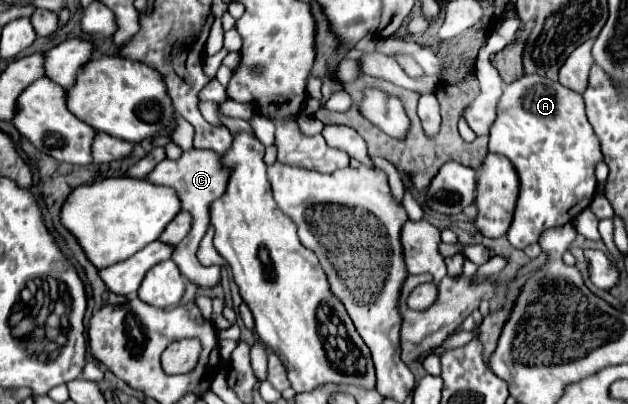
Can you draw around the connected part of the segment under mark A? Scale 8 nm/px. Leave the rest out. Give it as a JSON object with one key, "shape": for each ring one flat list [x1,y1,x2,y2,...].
{"shape":[[522,75,506,85,488,149,508,157,520,177,516,213,506,235,516,249,536,243,544,229,574,221,596,195,594,169,604,161,600,141,586,117,582,95,558,81]]}

